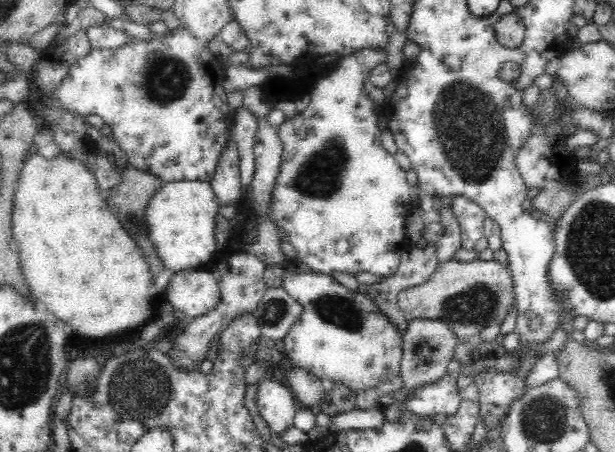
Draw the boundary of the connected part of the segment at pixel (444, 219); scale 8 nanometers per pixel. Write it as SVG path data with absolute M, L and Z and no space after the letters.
M449 206L445 210L433 208L439 216L439 223L443 227L443 236L438 240L436 245L436 257L439 263L442 261L453 260L455 252L462 247L461 229L457 217L453 215L453 210Z

